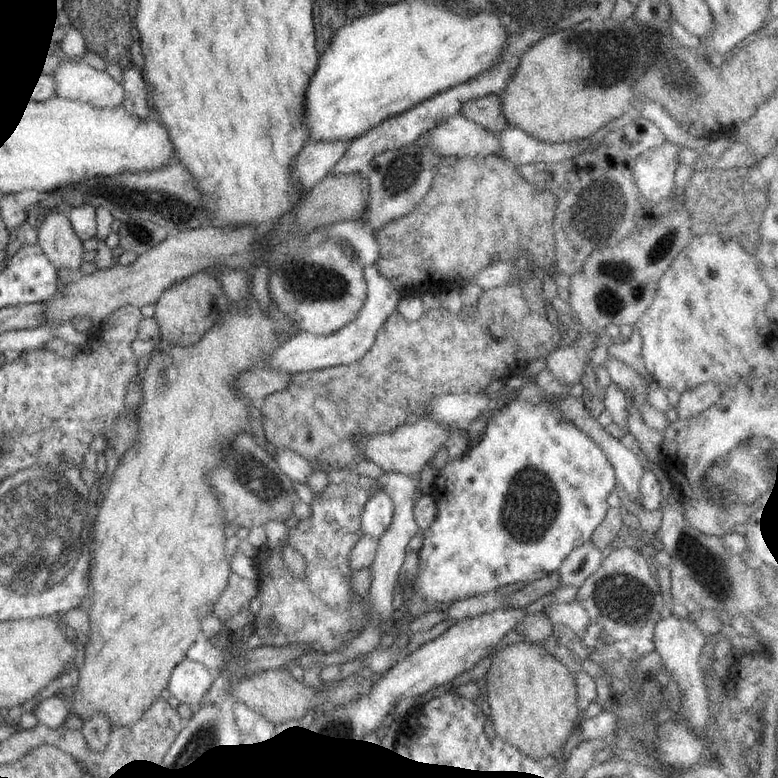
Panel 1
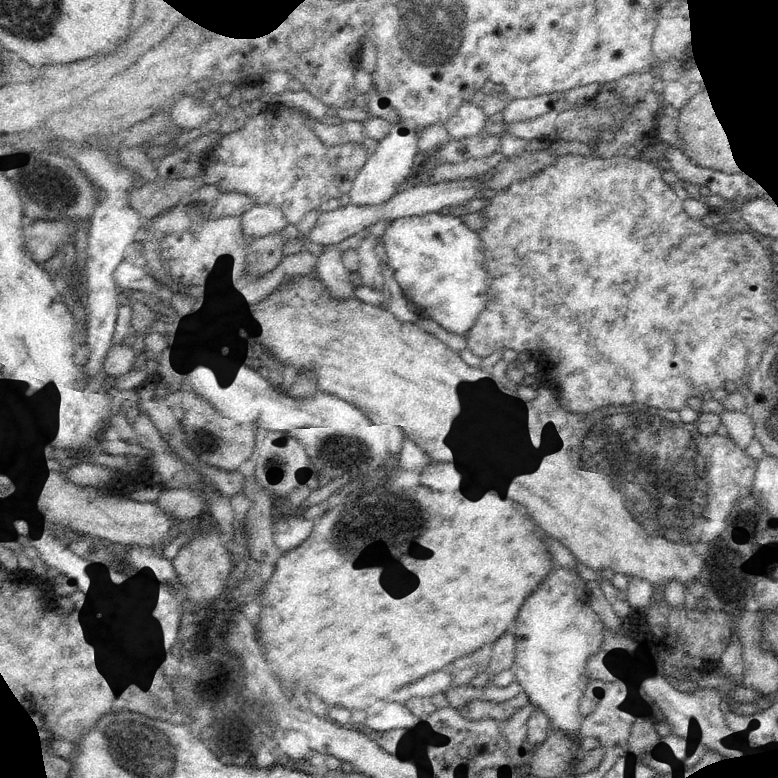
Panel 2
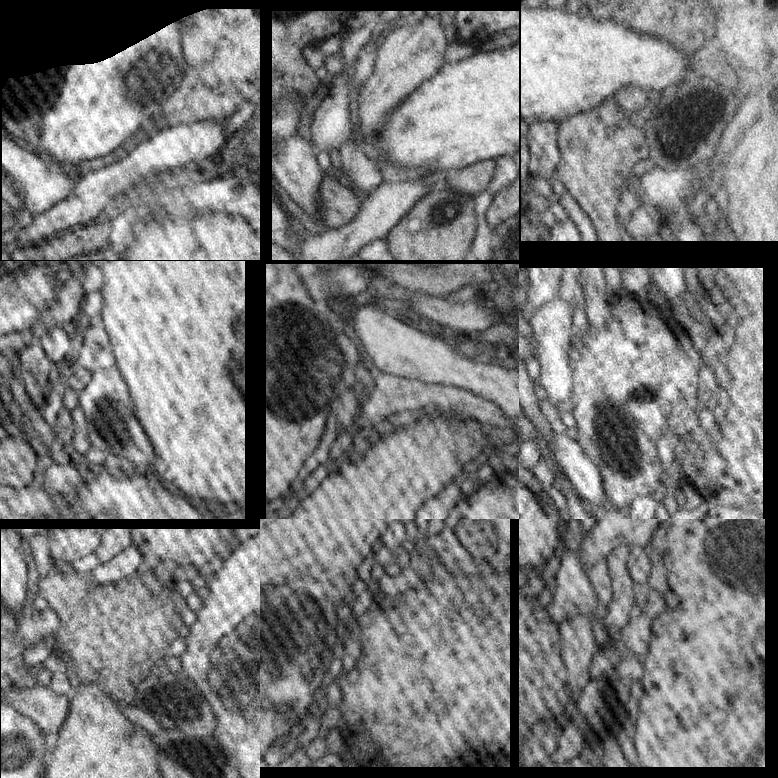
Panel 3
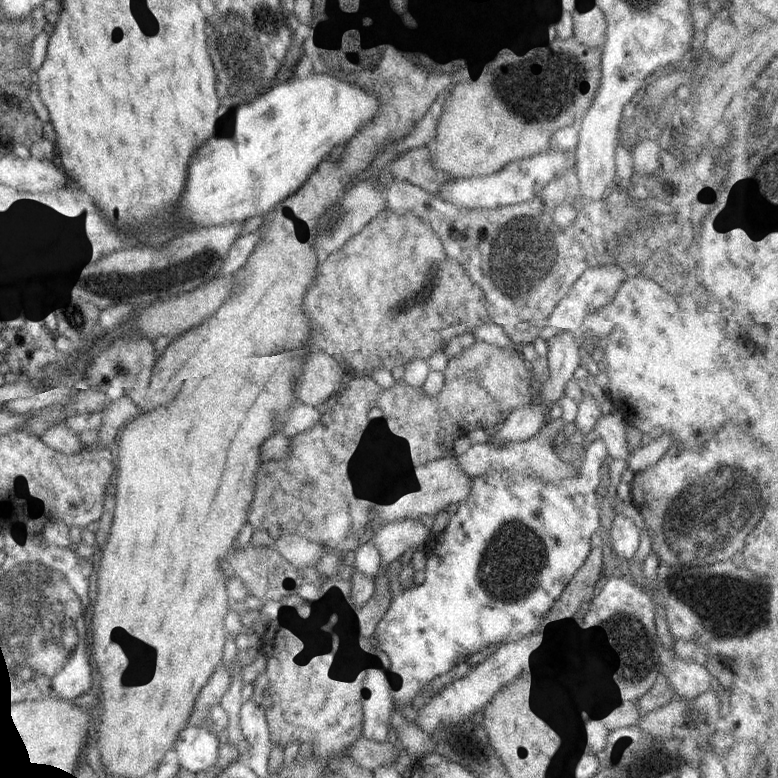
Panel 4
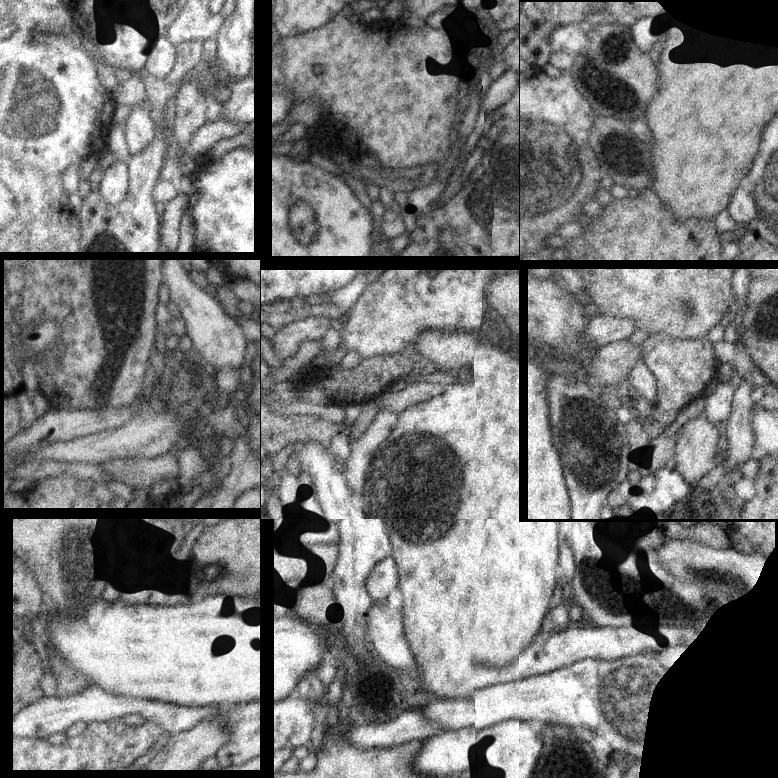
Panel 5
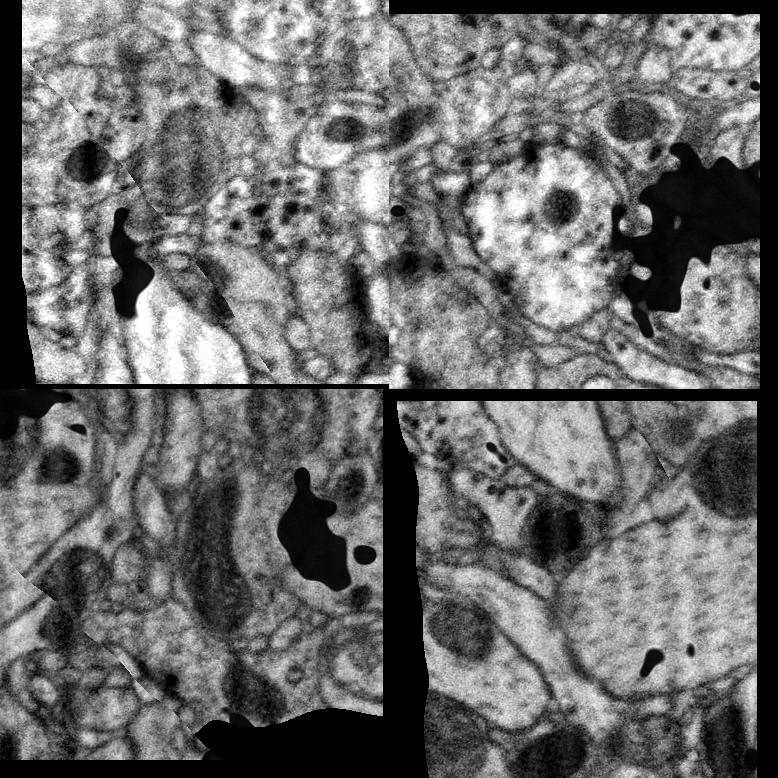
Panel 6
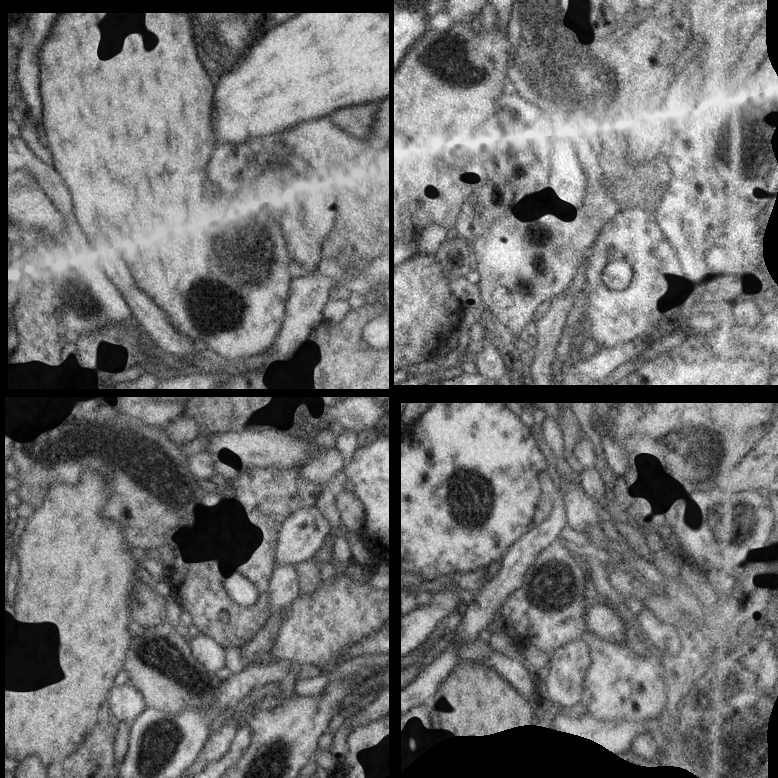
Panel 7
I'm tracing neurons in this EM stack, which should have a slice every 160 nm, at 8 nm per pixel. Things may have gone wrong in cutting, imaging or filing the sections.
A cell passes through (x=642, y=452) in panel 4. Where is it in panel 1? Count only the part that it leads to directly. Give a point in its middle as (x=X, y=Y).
(x=692, y=403)

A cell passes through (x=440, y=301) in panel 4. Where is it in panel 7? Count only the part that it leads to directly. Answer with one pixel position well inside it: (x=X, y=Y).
(x=380, y=211)

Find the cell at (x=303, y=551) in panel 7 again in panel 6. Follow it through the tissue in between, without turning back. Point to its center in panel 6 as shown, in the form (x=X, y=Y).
(x=637, y=366)

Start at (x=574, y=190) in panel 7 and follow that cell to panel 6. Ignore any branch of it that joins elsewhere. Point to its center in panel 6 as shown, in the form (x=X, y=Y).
(x=458, y=110)

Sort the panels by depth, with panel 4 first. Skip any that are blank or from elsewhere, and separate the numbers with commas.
4, 1, 7, 6, 5, 3, 2

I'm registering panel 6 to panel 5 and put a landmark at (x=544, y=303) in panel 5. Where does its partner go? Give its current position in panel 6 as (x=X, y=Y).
(x=178, y=489)

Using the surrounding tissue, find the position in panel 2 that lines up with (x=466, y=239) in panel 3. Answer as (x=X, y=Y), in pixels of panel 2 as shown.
(x=175, y=393)

